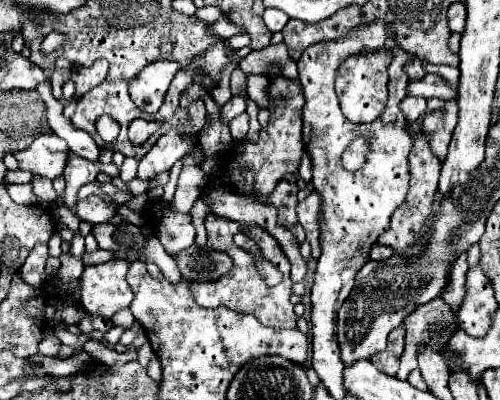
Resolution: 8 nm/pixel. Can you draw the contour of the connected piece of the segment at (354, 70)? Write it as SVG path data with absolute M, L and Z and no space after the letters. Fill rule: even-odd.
M378 51L378 53L350 57L342 65L336 77L336 95L340 99L340 109L346 119L350 119L352 123L370 123L382 115L388 99L388 89L386 89L388 63L390 63L390 55L386 51Z

